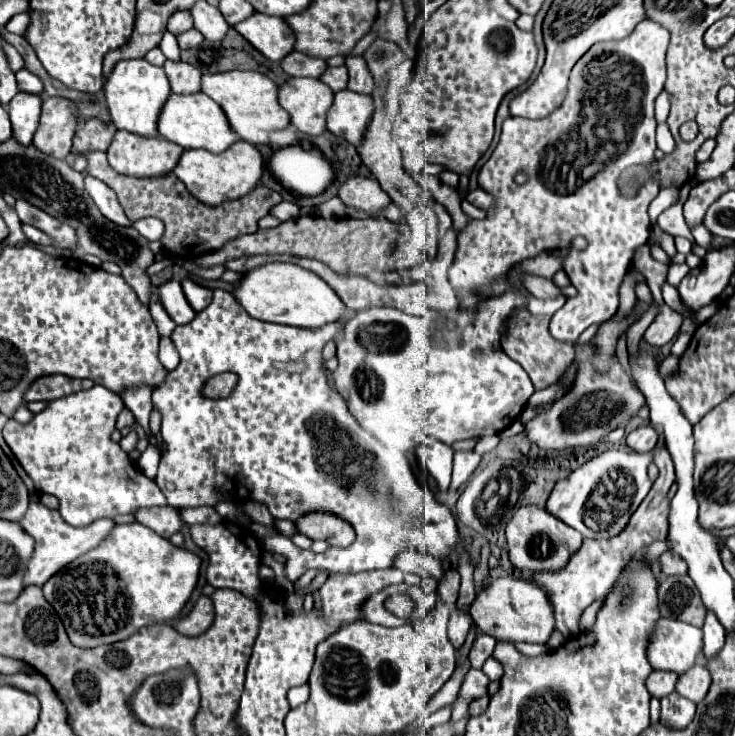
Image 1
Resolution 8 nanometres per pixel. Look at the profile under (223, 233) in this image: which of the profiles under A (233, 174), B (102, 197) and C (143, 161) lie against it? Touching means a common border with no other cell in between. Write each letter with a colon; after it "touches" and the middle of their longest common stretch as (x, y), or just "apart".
A: touches (206, 202)
B: touches (114, 193)
C: touches (131, 175)

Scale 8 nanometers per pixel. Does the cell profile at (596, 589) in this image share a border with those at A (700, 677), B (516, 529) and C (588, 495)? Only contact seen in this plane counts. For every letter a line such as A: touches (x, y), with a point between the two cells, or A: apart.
A: apart
B: touches (563, 565)
C: touches (628, 520)

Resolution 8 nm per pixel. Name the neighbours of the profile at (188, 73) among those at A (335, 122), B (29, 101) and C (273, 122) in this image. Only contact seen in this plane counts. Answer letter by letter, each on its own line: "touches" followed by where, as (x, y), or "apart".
A: apart
B: apart
C: touches (200, 82)

